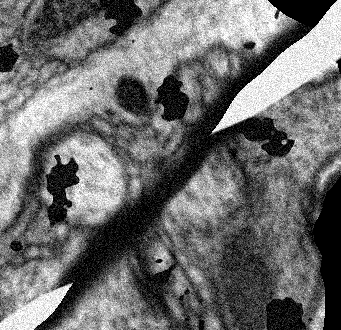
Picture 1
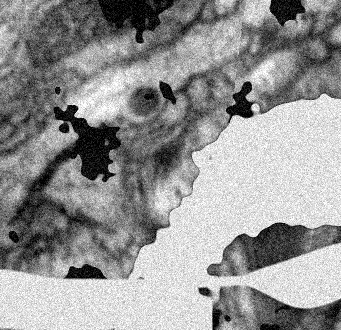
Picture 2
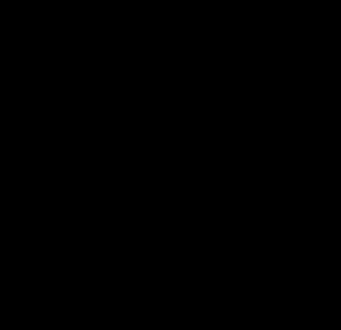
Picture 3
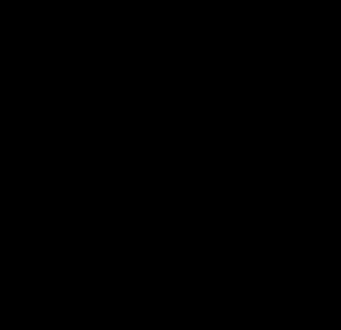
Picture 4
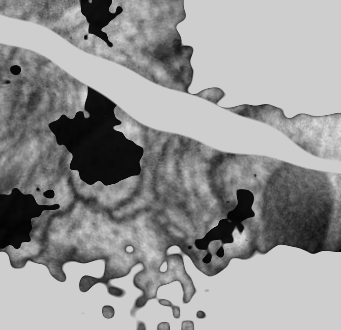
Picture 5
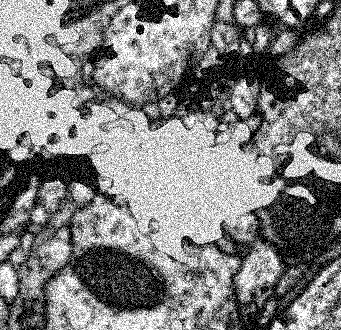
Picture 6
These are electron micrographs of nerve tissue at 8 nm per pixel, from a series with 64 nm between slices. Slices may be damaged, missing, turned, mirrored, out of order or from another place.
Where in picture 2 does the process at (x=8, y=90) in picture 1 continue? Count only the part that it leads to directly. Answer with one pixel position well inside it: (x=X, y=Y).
(x=20, y=116)

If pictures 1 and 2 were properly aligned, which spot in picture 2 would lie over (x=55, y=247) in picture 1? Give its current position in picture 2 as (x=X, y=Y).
(x=61, y=239)

